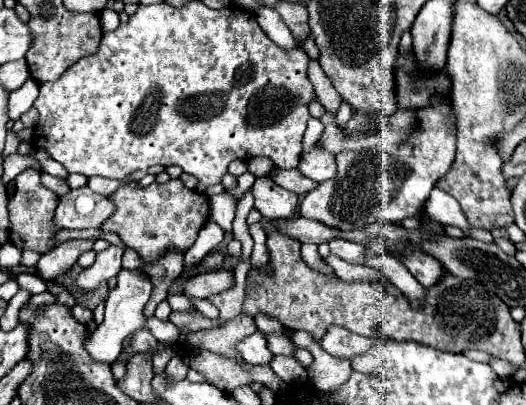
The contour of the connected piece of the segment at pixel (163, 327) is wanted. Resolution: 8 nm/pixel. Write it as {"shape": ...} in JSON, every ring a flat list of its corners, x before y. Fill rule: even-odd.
{"shape":[[122,269,118,273,118,285,116,285,116,289,110,291,110,295,106,299,104,321,92,331,92,337,86,343,86,351,90,353,92,359,104,361,104,363,114,363,118,359,118,355,120,355,122,341,128,335,132,335,134,331,140,331,140,329,148,329,158,341,170,341,170,343,178,341,180,331,172,321,162,321,162,319,158,319,154,315,152,317,144,315,144,307,146,307,146,303,150,299,150,293,152,293,150,279,144,279,138,271]]}

